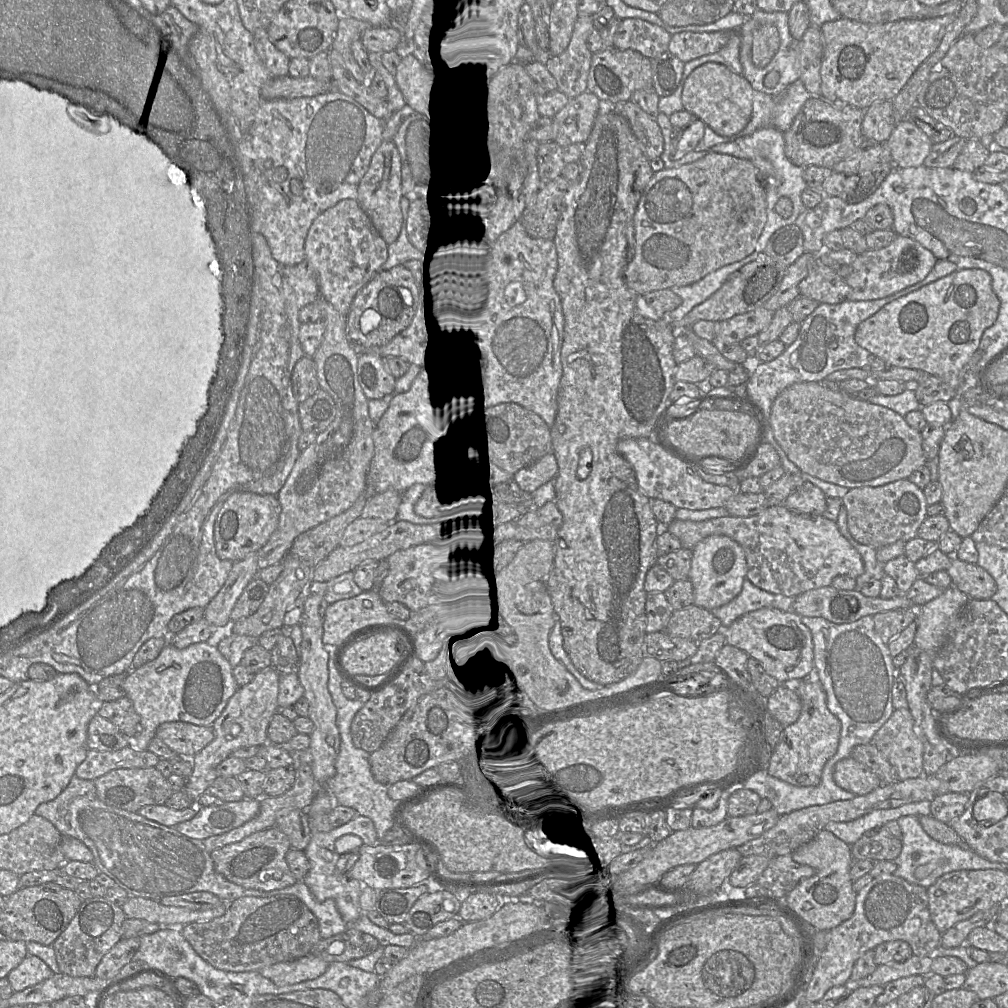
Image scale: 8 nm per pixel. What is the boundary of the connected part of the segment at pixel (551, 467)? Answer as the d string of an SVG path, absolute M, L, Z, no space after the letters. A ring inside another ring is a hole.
M553 453L546 454L531 465L518 470L511 481L521 490L532 493L543 484L554 479L558 473L557 460Z

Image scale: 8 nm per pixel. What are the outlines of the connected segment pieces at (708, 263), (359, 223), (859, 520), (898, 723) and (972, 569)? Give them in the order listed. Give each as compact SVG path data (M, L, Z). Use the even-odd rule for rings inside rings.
M715 152L677 168L655 172L637 205L633 224L634 254L624 271L624 280L637 295L687 286L707 274L751 254L767 221L763 180L750 160Z
M344 199L312 223L305 242L306 262L314 273L320 296L347 317L356 295L388 259L388 244L355 199Z
M908 478L878 487L851 488L841 500L847 509L847 526L852 536L876 550L917 537L918 528L927 517L928 504L923 489Z
M895 709L875 733L872 743L896 768L901 781L924 774L923 744L914 732L909 709Z
M952 556L947 571L952 585L966 593L970 599L991 599L997 591L994 578L977 563L971 564Z

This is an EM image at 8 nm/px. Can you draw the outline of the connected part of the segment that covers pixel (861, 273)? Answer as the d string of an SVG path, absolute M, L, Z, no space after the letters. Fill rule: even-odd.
M897 235L888 246L857 255L851 273L844 279L850 287L847 300L869 301L895 294L925 279L937 261L933 253L918 242Z

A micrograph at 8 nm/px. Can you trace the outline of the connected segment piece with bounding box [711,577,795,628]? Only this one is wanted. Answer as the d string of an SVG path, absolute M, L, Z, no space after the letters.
M747 577L743 580L741 592L727 604L714 608L711 612L722 624L730 626L733 621L745 613L764 607L773 607L782 611L793 611L795 597L773 594L755 586Z

